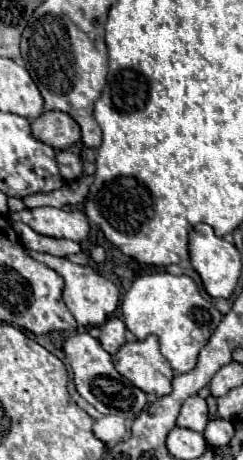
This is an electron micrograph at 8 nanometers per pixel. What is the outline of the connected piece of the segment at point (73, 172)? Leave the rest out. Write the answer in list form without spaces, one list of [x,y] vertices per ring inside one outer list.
[[[58,151],[56,153],[56,161],[58,161],[58,169],[60,175],[66,181],[76,181],[78,177],[82,177],[82,161],[74,151]]]

